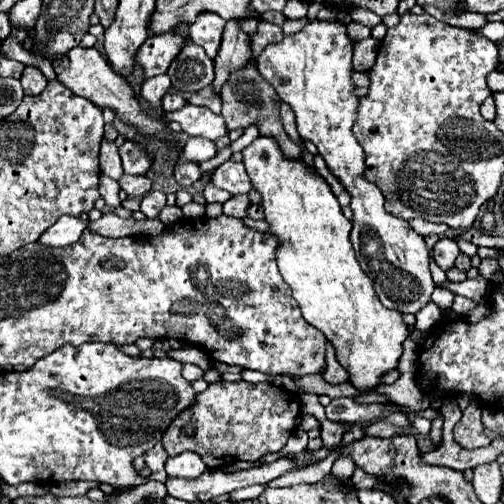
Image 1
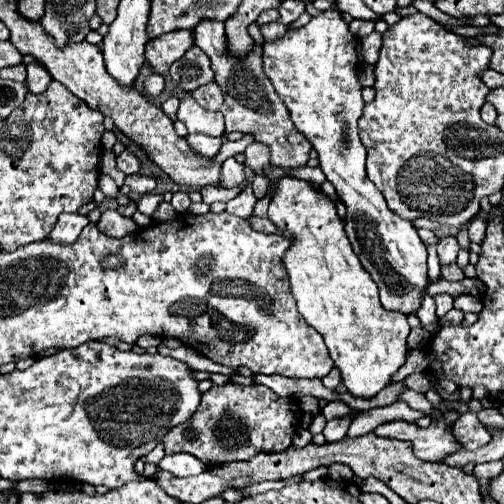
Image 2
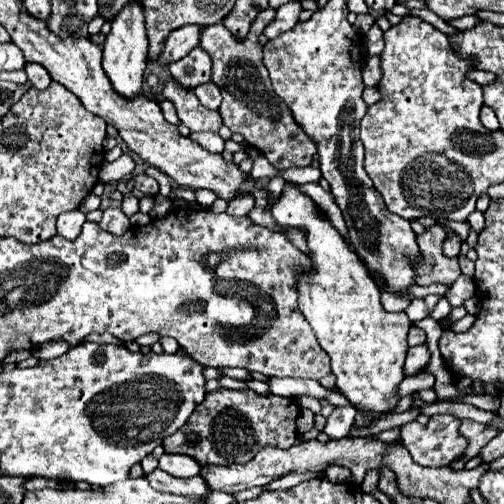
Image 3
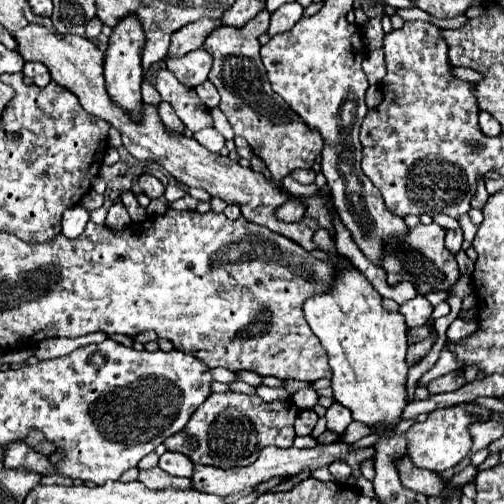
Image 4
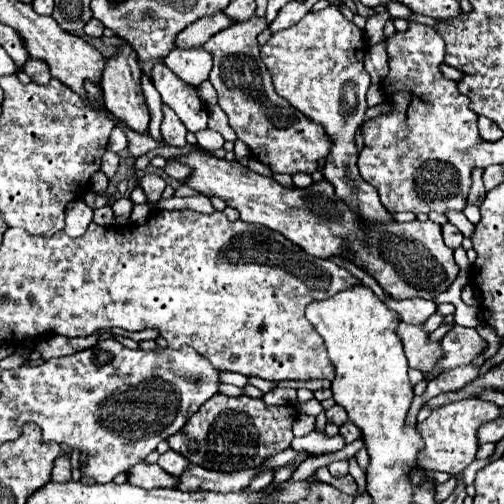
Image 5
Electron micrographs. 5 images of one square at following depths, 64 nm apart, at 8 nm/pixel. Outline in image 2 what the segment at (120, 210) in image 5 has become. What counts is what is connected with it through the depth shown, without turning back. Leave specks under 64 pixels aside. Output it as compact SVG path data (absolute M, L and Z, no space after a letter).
M104 210L102 218L96 222L96 226L100 228L100 232L104 232L106 236L112 236L112 238L124 238L124 236L140 230L140 226L132 218L124 218L116 210Z

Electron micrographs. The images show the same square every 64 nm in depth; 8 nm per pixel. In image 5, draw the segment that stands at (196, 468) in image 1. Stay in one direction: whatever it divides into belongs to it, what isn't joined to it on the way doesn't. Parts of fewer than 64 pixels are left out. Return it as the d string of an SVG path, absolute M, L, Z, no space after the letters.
M168 450L168 452L160 454L158 466L160 466L162 470L166 470L168 474L172 474L172 476L182 476L184 468L188 468L188 466L190 466L190 462L188 462L188 460L184 460L184 456L176 454L174 450Z

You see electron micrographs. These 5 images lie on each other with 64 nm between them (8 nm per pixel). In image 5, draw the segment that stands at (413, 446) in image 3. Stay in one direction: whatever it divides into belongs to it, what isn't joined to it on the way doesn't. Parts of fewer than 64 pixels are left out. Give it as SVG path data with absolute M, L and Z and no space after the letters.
M480 398L460 400L432 410L428 420L416 424L416 430L424 440L424 448L418 452L416 466L424 468L426 472L442 470L442 472L450 472L452 476L460 476L460 472L474 460L474 454L478 450L478 444L476 444L478 426L498 416L500 416L500 408L494 402L486 402Z

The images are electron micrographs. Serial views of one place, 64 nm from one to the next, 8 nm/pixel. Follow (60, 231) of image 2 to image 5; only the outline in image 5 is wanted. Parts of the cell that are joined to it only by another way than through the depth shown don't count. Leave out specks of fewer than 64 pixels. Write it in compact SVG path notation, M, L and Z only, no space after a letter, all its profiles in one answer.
M76 200L72 204L68 204L68 212L66 212L66 228L64 232L70 238L78 238L86 232L88 224L92 222L92 208L88 208L82 200Z

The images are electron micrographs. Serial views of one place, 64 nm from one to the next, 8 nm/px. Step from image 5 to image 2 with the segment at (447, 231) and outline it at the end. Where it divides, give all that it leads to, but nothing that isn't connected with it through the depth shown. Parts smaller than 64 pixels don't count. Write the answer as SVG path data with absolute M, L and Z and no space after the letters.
M442 238L438 242L438 258L440 258L440 264L454 264L456 262L456 256L458 256L458 242L456 238Z

